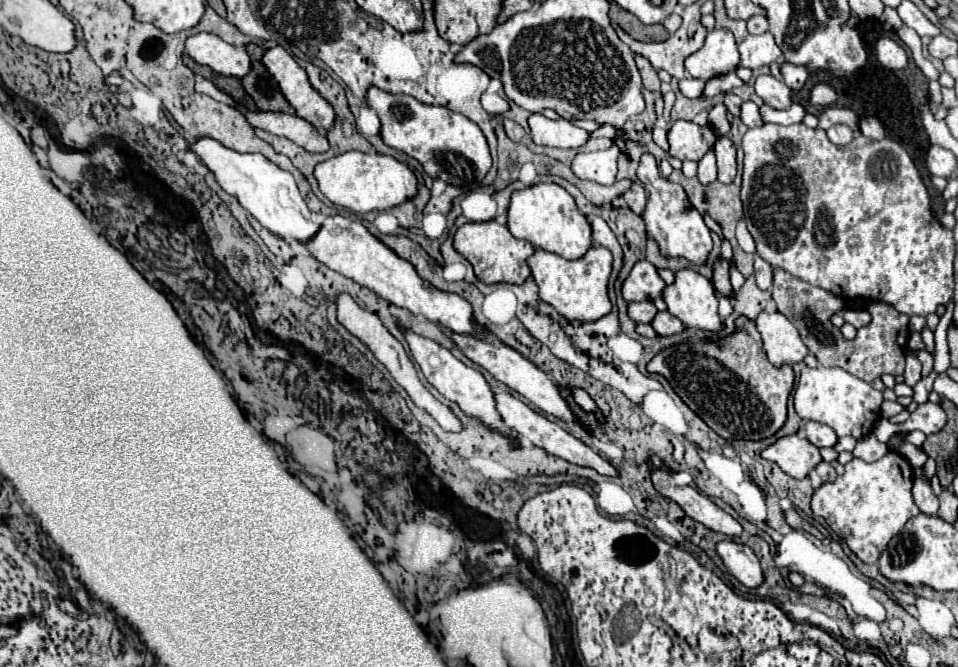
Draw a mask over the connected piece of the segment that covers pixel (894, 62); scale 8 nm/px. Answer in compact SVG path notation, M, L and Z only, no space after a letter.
M881 37L875 45L877 61L887 69L903 69L907 65L907 53L889 37Z

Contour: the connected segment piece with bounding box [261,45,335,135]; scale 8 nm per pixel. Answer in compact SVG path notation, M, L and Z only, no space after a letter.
M273 47L273 49L267 49L261 63L265 65L265 69L273 75L273 79L277 81L283 97L289 101L289 105L295 109L295 113L299 117L303 117L305 121L309 121L317 131L321 131L323 135L327 133L327 129L333 125L333 119L335 119L335 113L333 113L333 107L311 87L309 79L307 79L307 73L295 63L295 59L283 49L283 47Z

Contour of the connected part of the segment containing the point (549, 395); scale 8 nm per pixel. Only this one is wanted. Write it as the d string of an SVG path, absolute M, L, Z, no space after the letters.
M449 331L447 337L449 337L449 339L455 343L455 347L457 347L463 355L467 355L473 363L481 365L481 367L487 369L497 381L501 381L501 383L507 385L509 389L513 389L513 391L517 391L519 395L523 395L525 399L529 399L529 401L531 401L535 407L539 407L543 413L549 413L549 415L553 415L553 417L557 417L557 419L565 419L565 421L569 421L569 423L579 425L577 417L571 413L569 403L565 401L565 397L561 397L561 393L559 393L557 385L553 383L553 379L551 379L545 371L541 371L537 365L533 365L529 359L525 359L519 351L515 351L515 349L509 347L509 345L501 345L501 343L493 343L493 341L483 341L483 339L475 337L475 335L461 335L461 333Z

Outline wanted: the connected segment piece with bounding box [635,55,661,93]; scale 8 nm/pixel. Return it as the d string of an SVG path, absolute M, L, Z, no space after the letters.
M635 55L635 63L639 67L639 73L641 73L641 79L643 79L643 87L649 89L651 93L659 93L661 81L657 77L657 71L651 67L651 63L645 57L641 57L641 55Z

